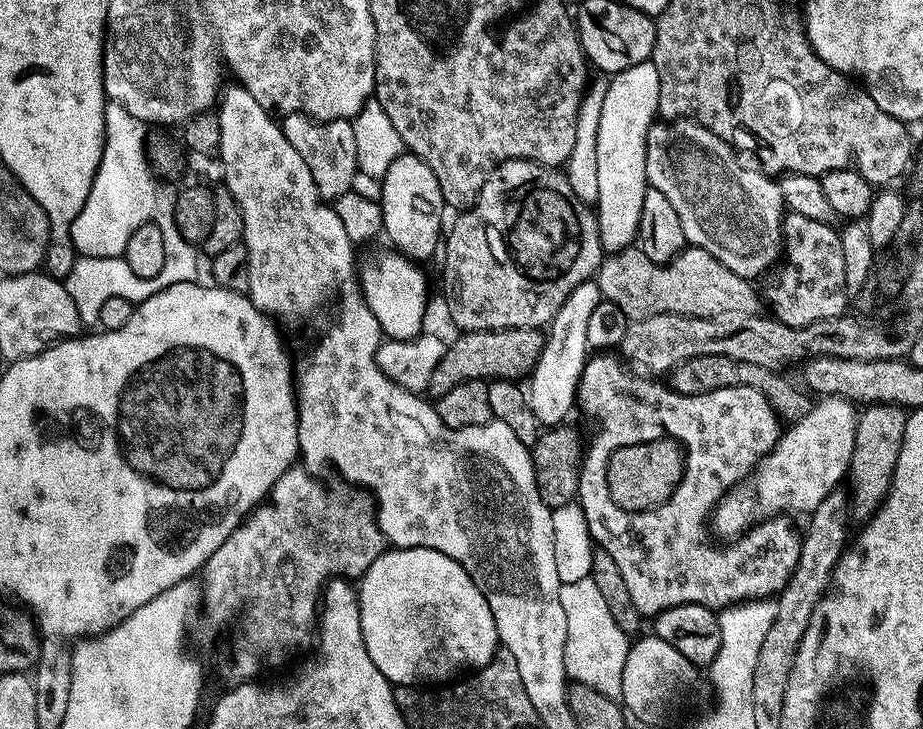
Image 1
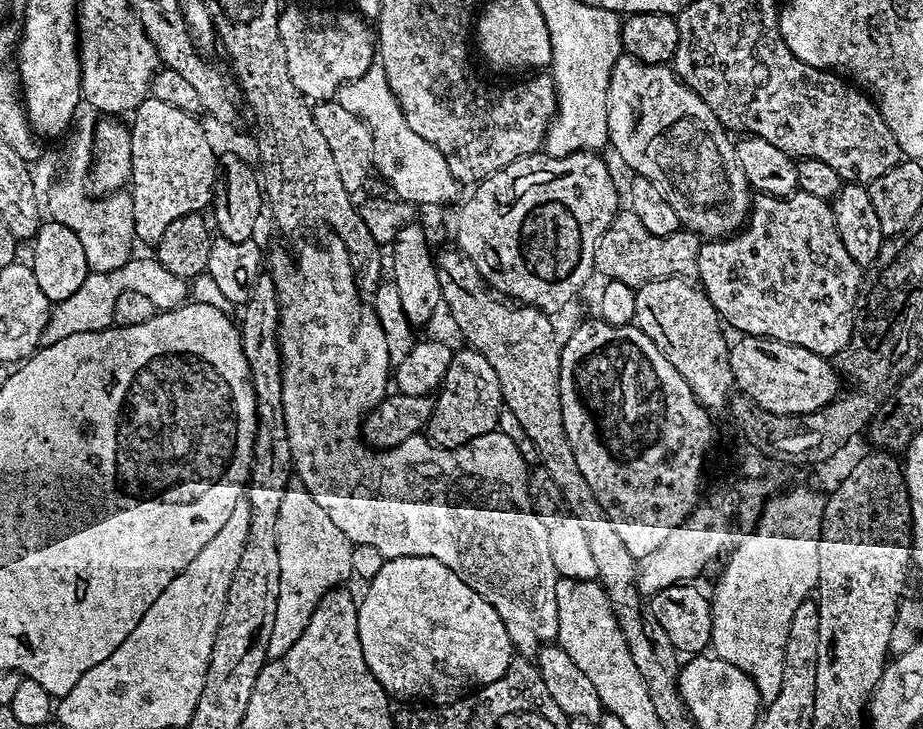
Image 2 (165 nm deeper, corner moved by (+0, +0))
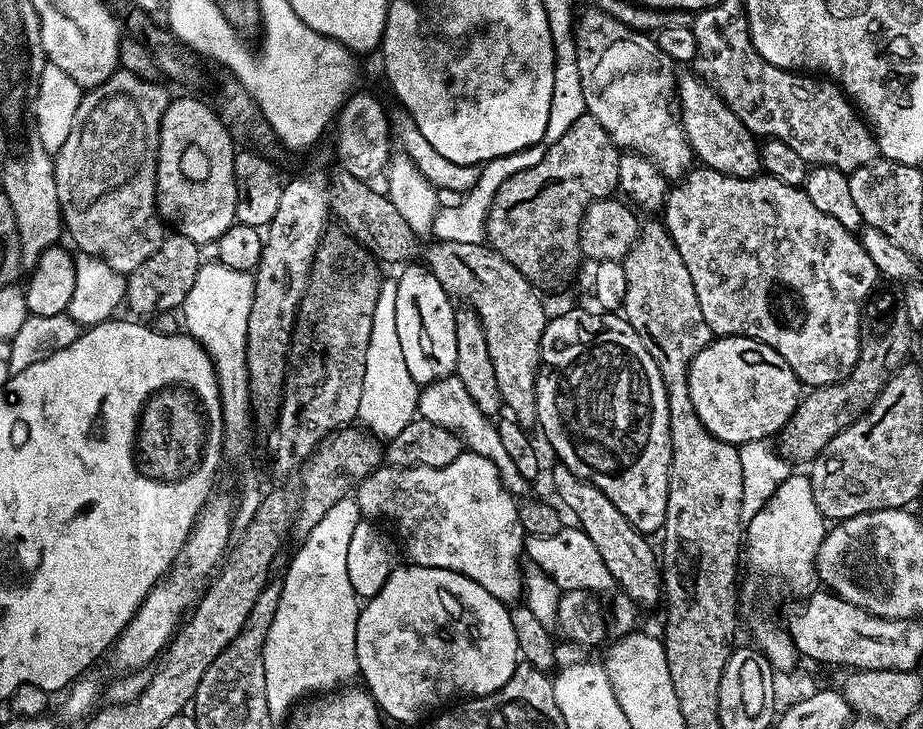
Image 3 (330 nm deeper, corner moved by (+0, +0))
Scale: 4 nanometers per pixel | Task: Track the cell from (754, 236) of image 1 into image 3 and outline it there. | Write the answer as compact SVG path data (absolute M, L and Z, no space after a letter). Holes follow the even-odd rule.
M603 7L588 8L579 13L578 23L574 28L576 42L576 65L580 71L580 85L584 95L584 107L587 115L594 117L610 134L617 148L642 152L654 161L663 176L679 178L689 171L694 164L694 153L684 136L677 117L668 109L668 96L674 88L674 76L668 73L670 61L661 52L655 39L645 38L632 28L618 22Z

